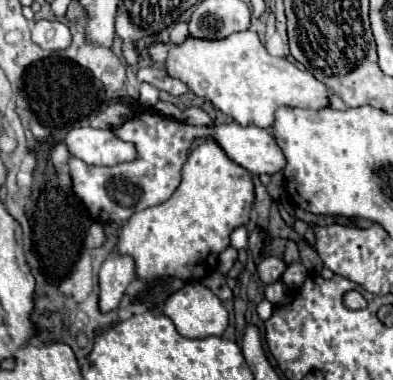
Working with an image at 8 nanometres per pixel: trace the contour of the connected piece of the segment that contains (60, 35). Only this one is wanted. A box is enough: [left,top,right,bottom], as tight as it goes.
[32,20,70,50]

